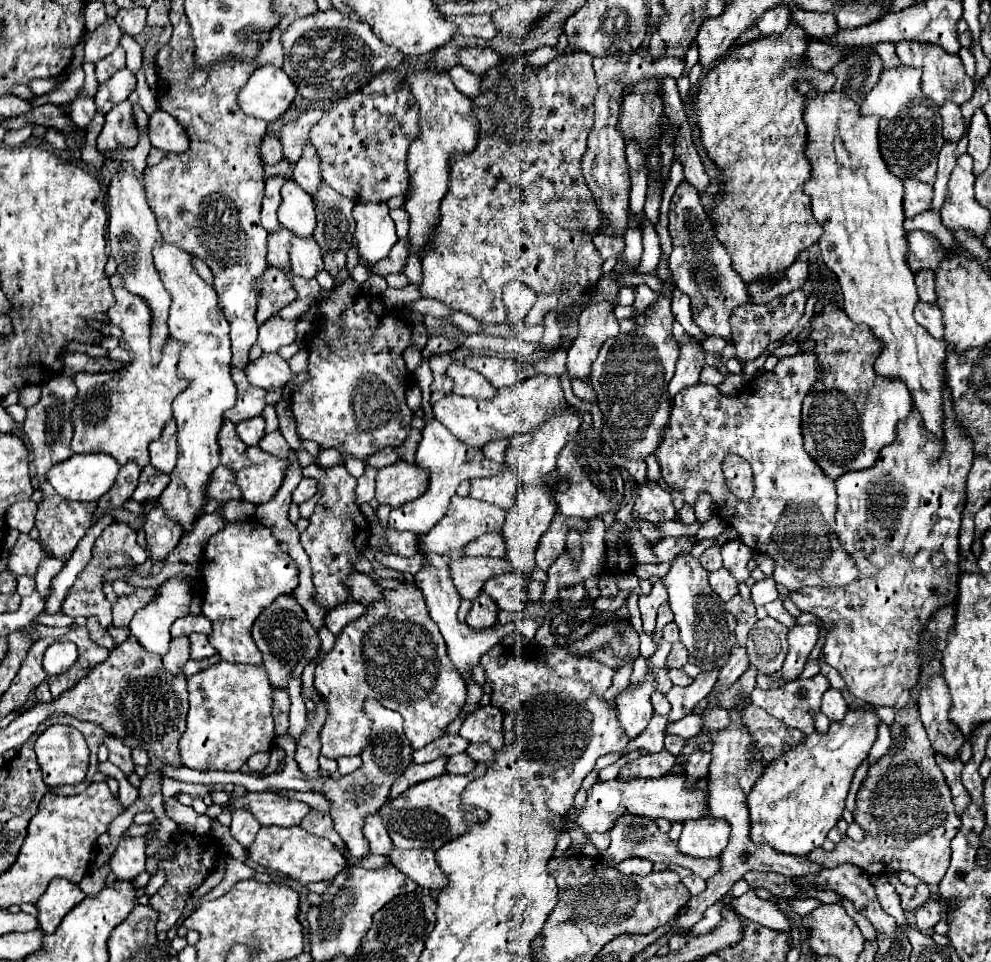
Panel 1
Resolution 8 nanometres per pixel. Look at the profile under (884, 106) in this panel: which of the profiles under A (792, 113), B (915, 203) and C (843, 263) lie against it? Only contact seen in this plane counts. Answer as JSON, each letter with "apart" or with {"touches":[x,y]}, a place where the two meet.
{"A":"apart","B":{"touches":[918,179]},"C":{"touches":[879,130]}}

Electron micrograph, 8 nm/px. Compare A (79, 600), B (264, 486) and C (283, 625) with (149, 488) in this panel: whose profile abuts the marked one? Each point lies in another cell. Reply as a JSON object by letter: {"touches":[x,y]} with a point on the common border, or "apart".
{"A":"apart","B":"apart","C":"apart"}

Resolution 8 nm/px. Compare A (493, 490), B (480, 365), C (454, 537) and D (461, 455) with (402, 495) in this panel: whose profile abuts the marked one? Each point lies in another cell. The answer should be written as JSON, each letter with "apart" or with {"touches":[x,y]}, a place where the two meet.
{"A":"apart","B":"apart","C":"apart","D":{"touches":[427,486]}}

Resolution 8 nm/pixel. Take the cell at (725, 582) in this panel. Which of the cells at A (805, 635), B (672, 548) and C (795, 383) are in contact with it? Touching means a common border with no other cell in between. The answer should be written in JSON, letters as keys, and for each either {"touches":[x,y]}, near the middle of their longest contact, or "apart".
{"A":"apart","B":"apart","C":"apart"}

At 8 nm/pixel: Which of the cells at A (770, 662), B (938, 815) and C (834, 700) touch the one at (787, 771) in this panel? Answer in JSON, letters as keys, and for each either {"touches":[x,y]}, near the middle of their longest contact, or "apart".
{"A":"apart","B":{"touches":[812,851]},"C":{"touches":[842,719]}}

